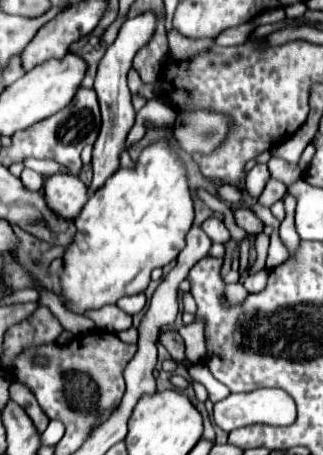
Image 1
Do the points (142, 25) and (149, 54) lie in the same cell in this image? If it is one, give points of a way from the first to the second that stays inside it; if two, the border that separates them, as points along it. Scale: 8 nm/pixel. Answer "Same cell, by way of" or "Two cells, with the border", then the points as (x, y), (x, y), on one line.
Two cells, with the border (132, 70), (136, 53), (144, 45), (149, 44), (150, 39), (155, 36), (159, 24), (163, 23)

